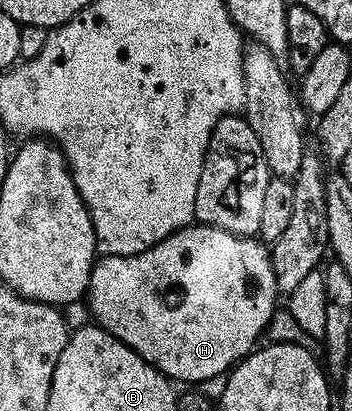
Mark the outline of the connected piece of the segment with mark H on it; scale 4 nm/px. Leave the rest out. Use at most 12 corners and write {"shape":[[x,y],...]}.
{"shape":[[191,225],[99,258],[97,326],[175,384],[226,375],[280,292],[267,244]]}

